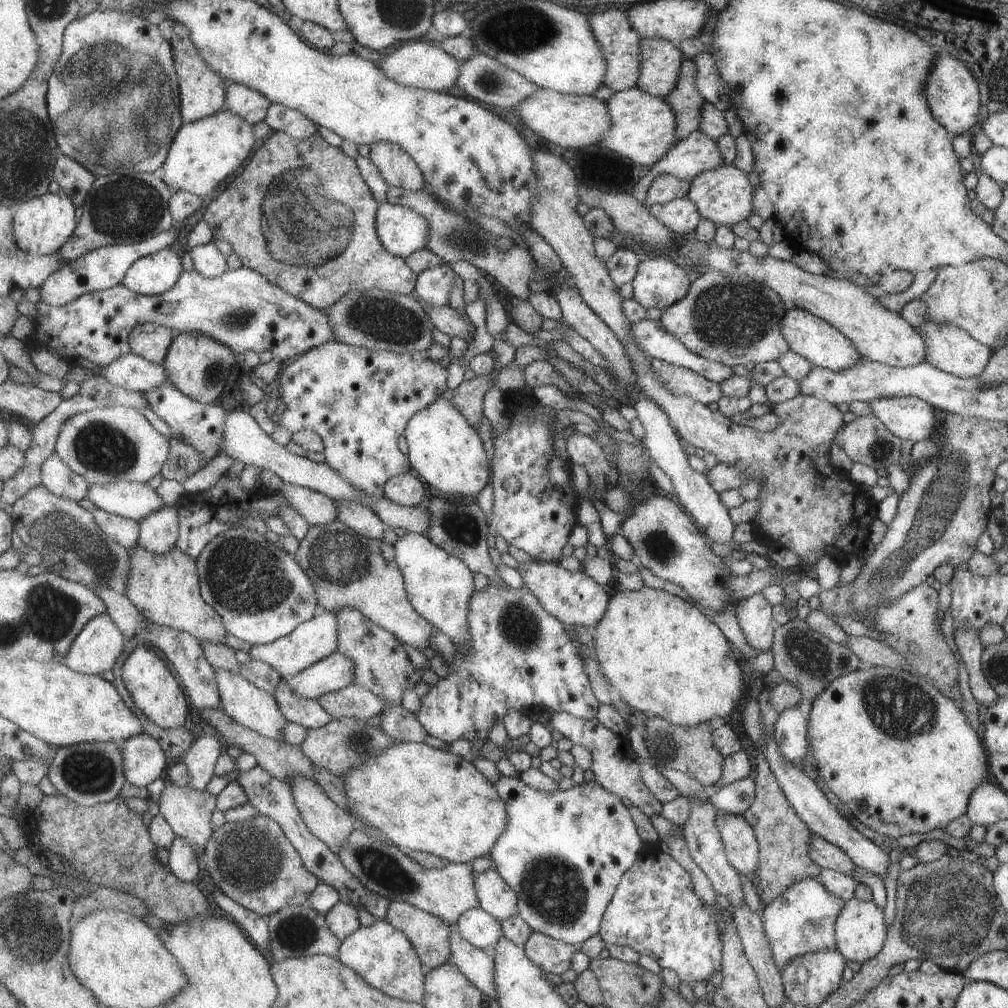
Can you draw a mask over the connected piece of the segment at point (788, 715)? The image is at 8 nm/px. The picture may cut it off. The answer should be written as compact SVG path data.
M797 705L778 712L773 726L773 738L784 759L801 768L801 760L807 758L806 721Z

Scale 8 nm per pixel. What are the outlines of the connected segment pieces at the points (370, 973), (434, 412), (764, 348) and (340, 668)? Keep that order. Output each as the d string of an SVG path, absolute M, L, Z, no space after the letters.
M376 920L370 927L361 927L342 940L340 959L356 970L371 986L377 987L393 998L408 1003L424 1004L426 974L423 961L411 939L387 920Z
M440 398L414 414L408 422L405 438L408 444L408 455L412 471L419 475L431 489L436 488L445 494L463 494L477 496L492 480L493 472L489 472L489 458L483 446L479 431L465 418L465 415L455 406L452 399Z
M707 271L690 282L687 294L683 295L683 298L663 309L658 323L693 354L731 368L739 364L745 365L749 360L754 363L776 360L779 355L789 351L783 335L779 332L784 312L784 304L770 288L747 277Z
M337 650L285 681L294 688L294 693L318 699L321 695L353 685L356 682L356 666L354 660Z

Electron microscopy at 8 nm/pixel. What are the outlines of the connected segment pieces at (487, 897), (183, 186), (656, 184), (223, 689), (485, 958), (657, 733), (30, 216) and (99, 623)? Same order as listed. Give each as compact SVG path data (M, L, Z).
M493 866L474 874L480 905L500 921L519 913L517 893Z
M227 108L197 122L184 124L162 166L164 181L175 192L189 191L213 198L220 191L219 182L237 174L250 160L255 152L255 142L254 125Z
M671 175L658 176L652 179L642 205L649 208L651 205L662 205L670 200L683 198L690 184L688 180L679 180Z
M216 670L219 692L223 708L238 722L260 732L273 740L283 741L281 731L289 722L283 716L278 700L273 693L261 690L256 684L247 680L242 673L235 674L228 670Z
M457 923L451 927L452 961L475 983L485 994L498 1000L498 986L495 984L496 962L490 950L471 944L460 931Z
M649 716L649 720L645 722L642 736L649 754L646 762L654 766L658 772L661 772L661 768L681 771L686 775L691 775L703 786L709 786L718 781L724 757L719 754L713 744L713 735L708 722L682 727L671 724L662 718Z
M62 189L55 193L45 193L40 197L24 202L14 211L15 240L21 251L32 255L52 255L57 253L74 236L77 223L77 205Z
M107 612L85 625L64 663L84 675L113 671L126 644L126 636Z

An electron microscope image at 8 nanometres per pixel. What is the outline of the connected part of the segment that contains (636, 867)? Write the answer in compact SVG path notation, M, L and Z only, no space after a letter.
M653 848L644 852L640 852L635 859L635 862L632 862L631 866L625 870L621 875L619 884L614 890L611 900L607 903L605 912L603 913L598 935L600 939L604 942L604 945L613 945L613 946L628 946L637 952L638 955L647 955L653 958L655 962L660 966L660 968L669 968L677 974L681 981L686 982L689 986L692 986L697 981L708 980L708 977L712 974L713 971L720 971L720 956L721 956L721 941L718 939L720 930L722 929L722 922L726 919L726 916L729 915L730 908L721 909L719 906L712 907L707 909L700 898L697 898L697 895L693 892L689 874L673 860L668 854L664 854L660 850Z

